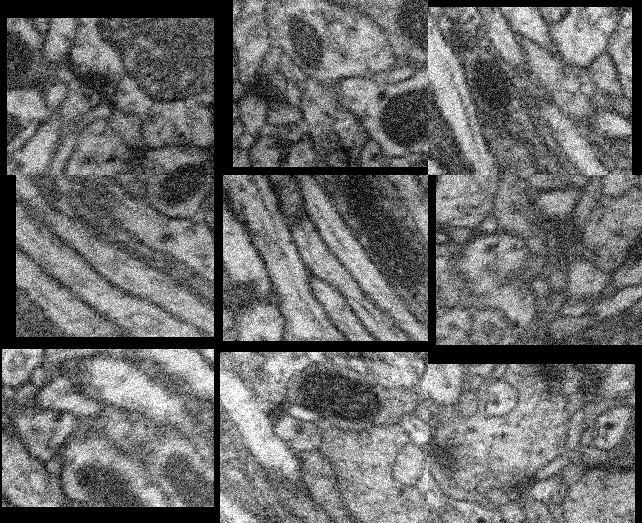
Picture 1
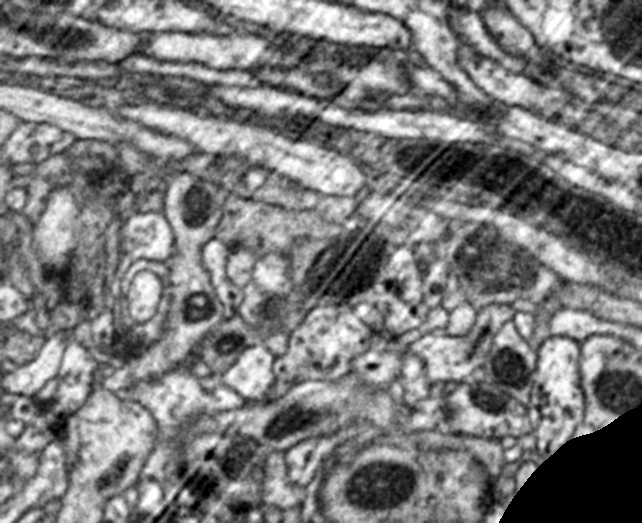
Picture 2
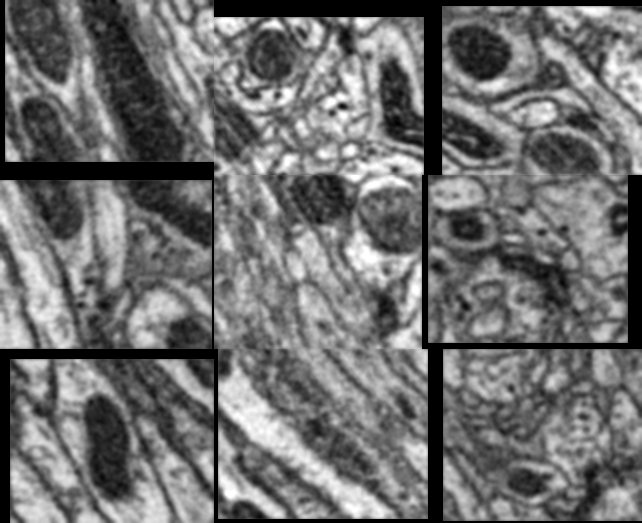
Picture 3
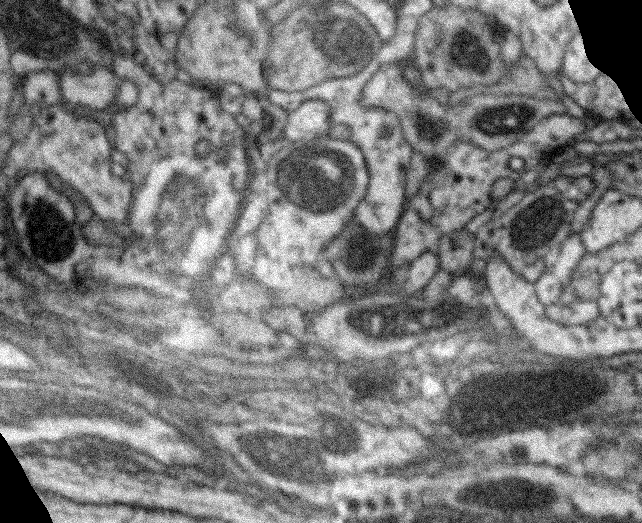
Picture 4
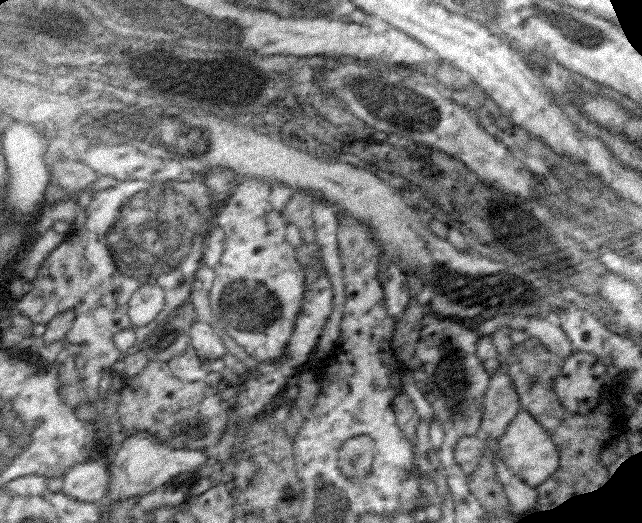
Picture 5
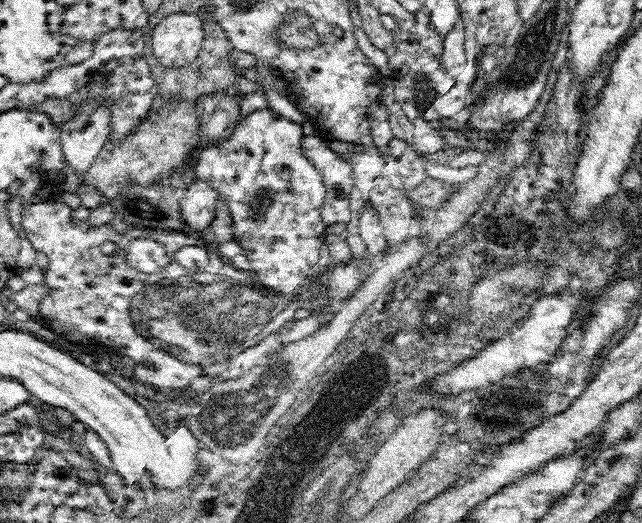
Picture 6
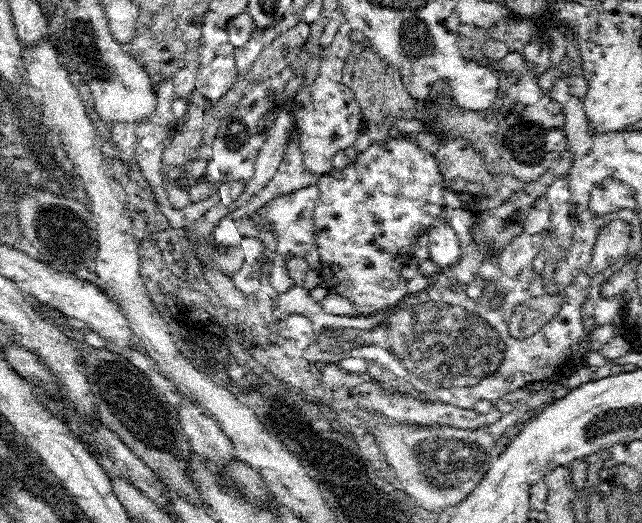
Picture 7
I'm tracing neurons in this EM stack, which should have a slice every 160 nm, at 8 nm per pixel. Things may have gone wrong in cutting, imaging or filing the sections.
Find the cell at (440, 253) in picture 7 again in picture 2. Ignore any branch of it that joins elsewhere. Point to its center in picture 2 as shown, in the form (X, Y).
(250, 376)

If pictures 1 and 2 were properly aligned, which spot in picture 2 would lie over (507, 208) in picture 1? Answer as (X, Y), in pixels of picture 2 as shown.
(211, 398)

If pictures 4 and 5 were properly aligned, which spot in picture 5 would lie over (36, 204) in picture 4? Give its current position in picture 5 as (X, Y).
(7, 168)

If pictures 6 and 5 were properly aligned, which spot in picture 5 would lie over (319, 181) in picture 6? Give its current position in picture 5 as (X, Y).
(312, 299)

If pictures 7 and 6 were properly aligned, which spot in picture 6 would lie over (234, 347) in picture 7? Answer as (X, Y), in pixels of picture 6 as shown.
(415, 316)

